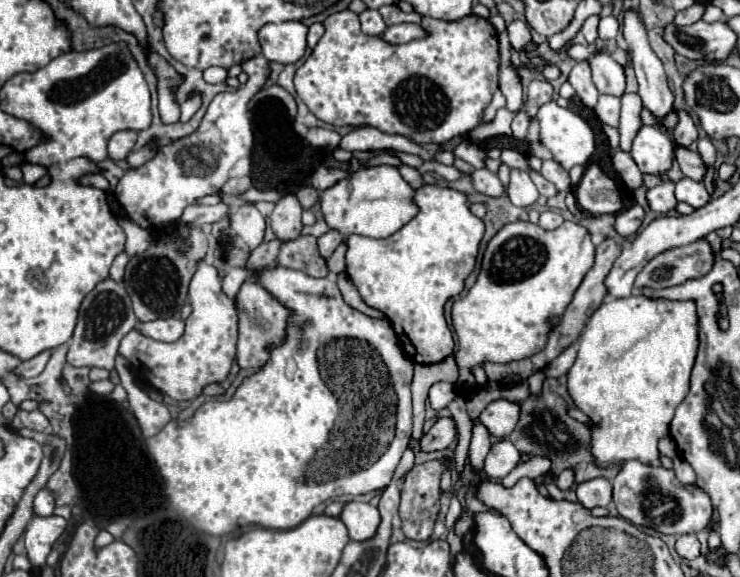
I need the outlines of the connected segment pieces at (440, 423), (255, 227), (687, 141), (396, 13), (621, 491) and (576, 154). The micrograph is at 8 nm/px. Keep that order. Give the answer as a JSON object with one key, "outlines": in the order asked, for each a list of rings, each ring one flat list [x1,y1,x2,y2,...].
{"outlines":[[[439,418,433,428,423,434,423,438,419,440,419,446,423,452,435,452,435,450,445,450,453,444,453,440,457,438,457,428,455,422,451,418]],[[243,204,231,212,229,228,249,250,255,250,263,242,265,218,253,204]],[[681,110,677,114,679,114,679,124,673,130,673,144,689,148,697,140,697,126,693,124,691,116,685,110]],[[391,4,391,6,381,6,381,8,379,8,379,12,381,12,381,16,383,16,383,20,385,20,385,24,387,24,387,26,401,24,401,22,415,22,415,24,419,24,419,22,421,22,421,16,419,16,417,12,405,14,405,12,401,12,395,4]],[[629,460,623,464,619,474,613,480,613,502,617,506,619,516,633,522,635,526,649,526,661,534,691,534,699,532,711,522,711,500,701,492,699,486,681,484,673,470,663,466,653,468,645,466,639,460]],[[555,102,543,104,537,112,537,122,541,126,541,142,551,150,553,160,557,160,565,170,571,170,573,166,585,166,595,152,595,134,591,126,573,110,559,108]]]}

